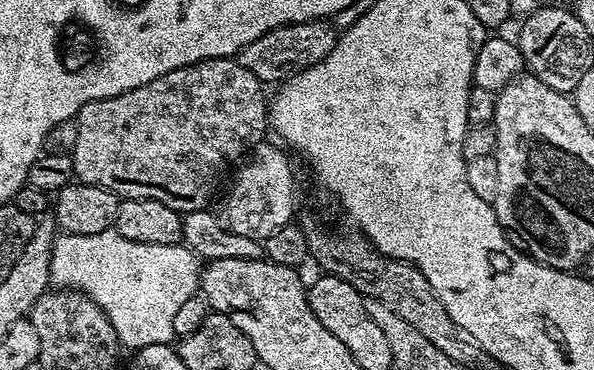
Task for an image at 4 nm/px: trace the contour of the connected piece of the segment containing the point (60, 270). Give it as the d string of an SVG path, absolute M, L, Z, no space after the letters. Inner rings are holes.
M116 229L90 235L58 234L51 253L50 284L88 295L103 309L122 348L172 344L175 313L199 291L202 268L184 245L147 245L127 241Z

